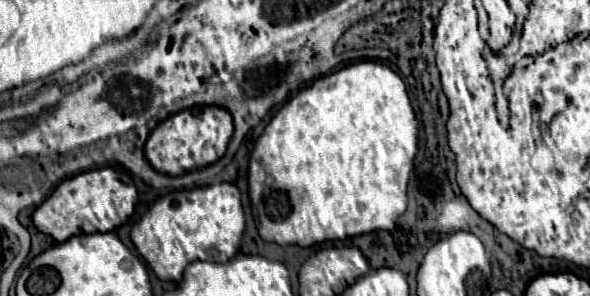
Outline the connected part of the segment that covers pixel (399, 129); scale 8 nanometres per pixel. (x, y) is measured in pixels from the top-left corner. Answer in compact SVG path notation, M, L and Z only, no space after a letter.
M361 61L317 79L279 109L253 147L249 197L261 239L311 247L377 229L393 229L407 207L407 183L417 143L417 119L405 83L389 67Z

